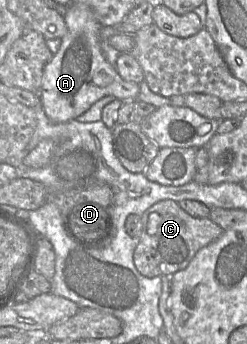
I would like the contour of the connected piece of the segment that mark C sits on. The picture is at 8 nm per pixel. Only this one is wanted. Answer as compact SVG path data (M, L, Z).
M162 200L147 209L142 215L142 224L133 262L138 272L147 278L171 277L184 270L200 249L217 240L224 232L209 217L194 218L173 200Z

